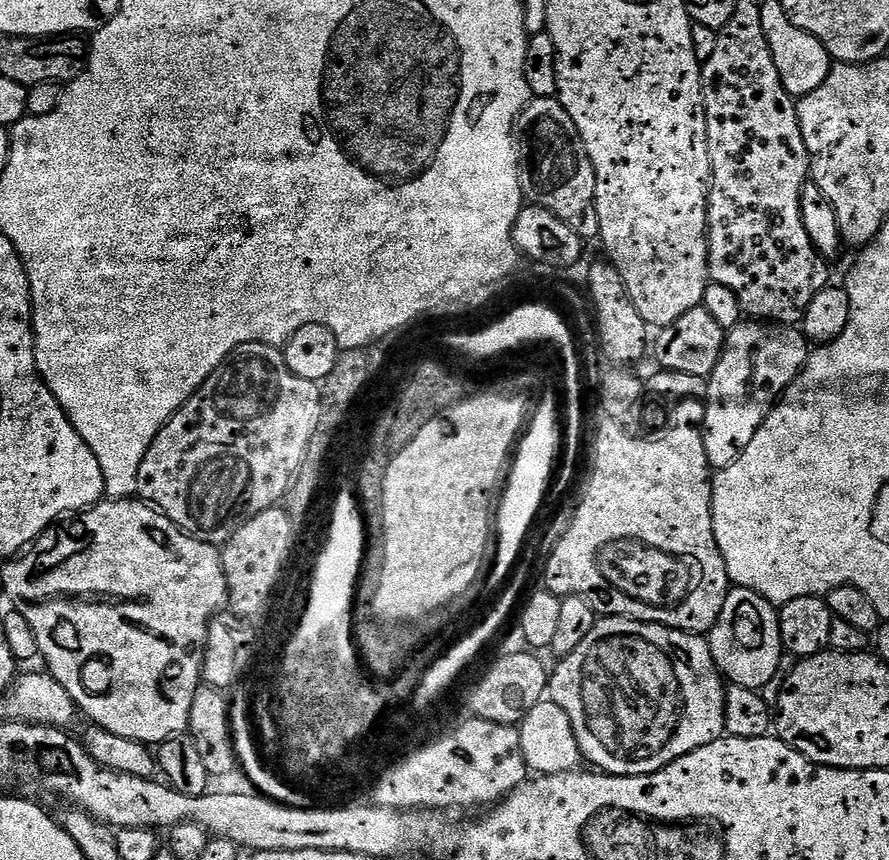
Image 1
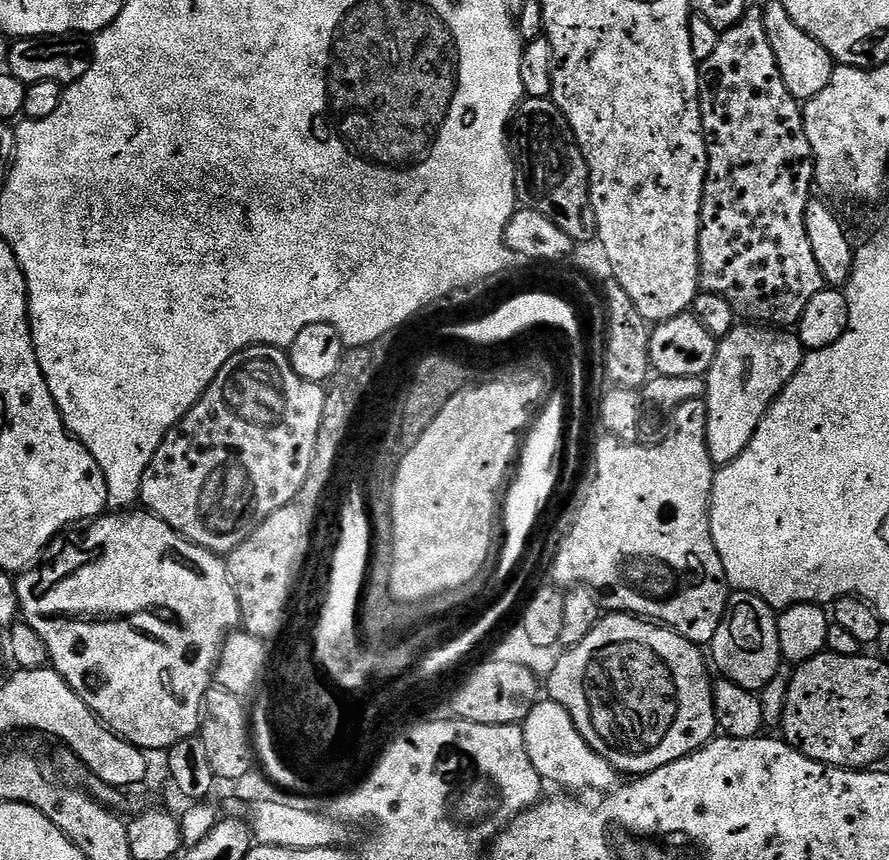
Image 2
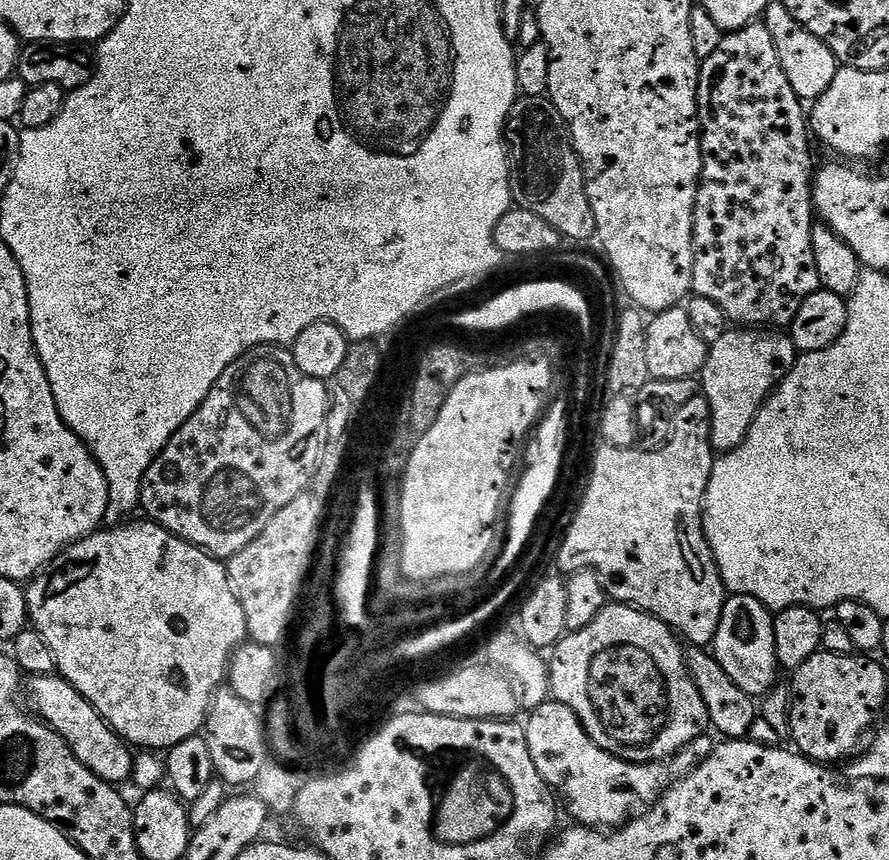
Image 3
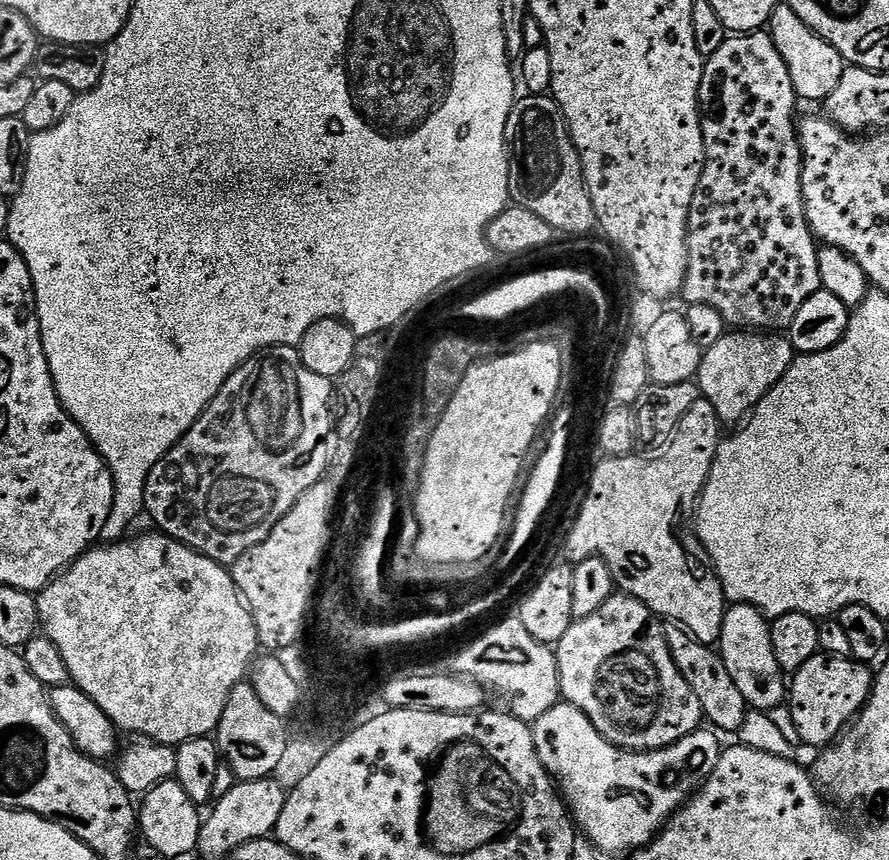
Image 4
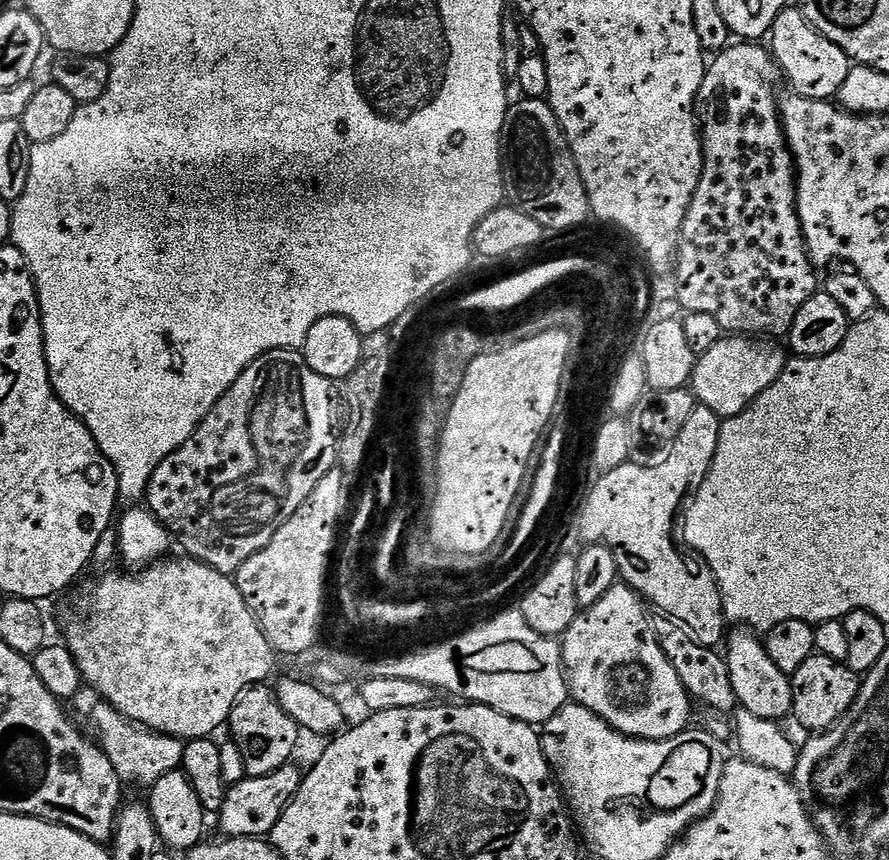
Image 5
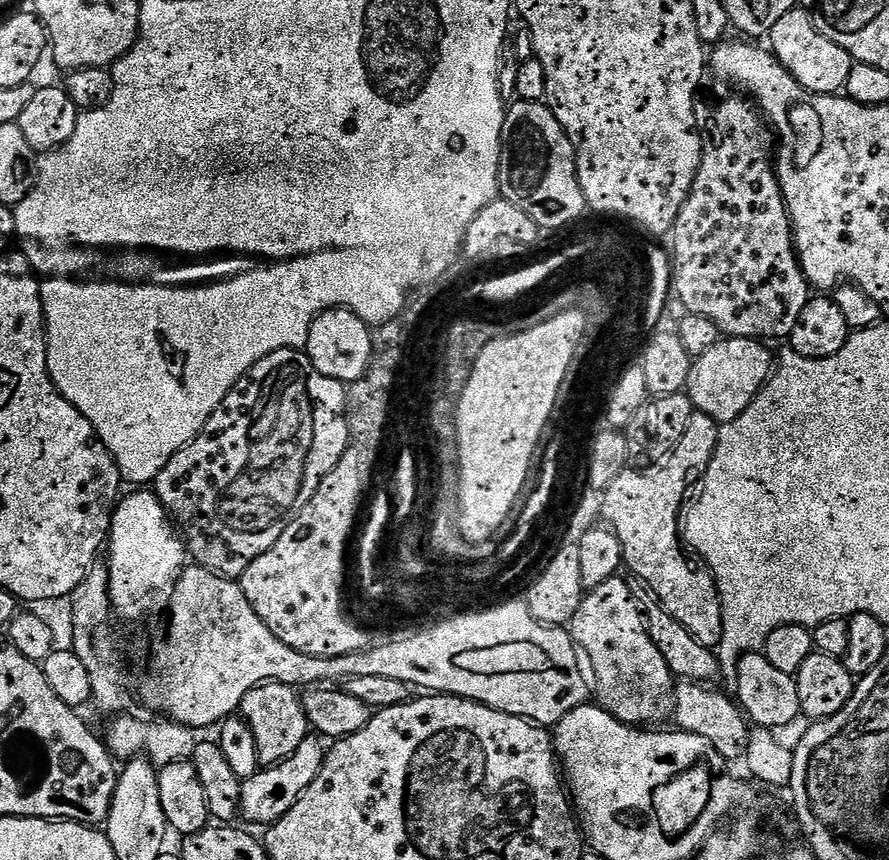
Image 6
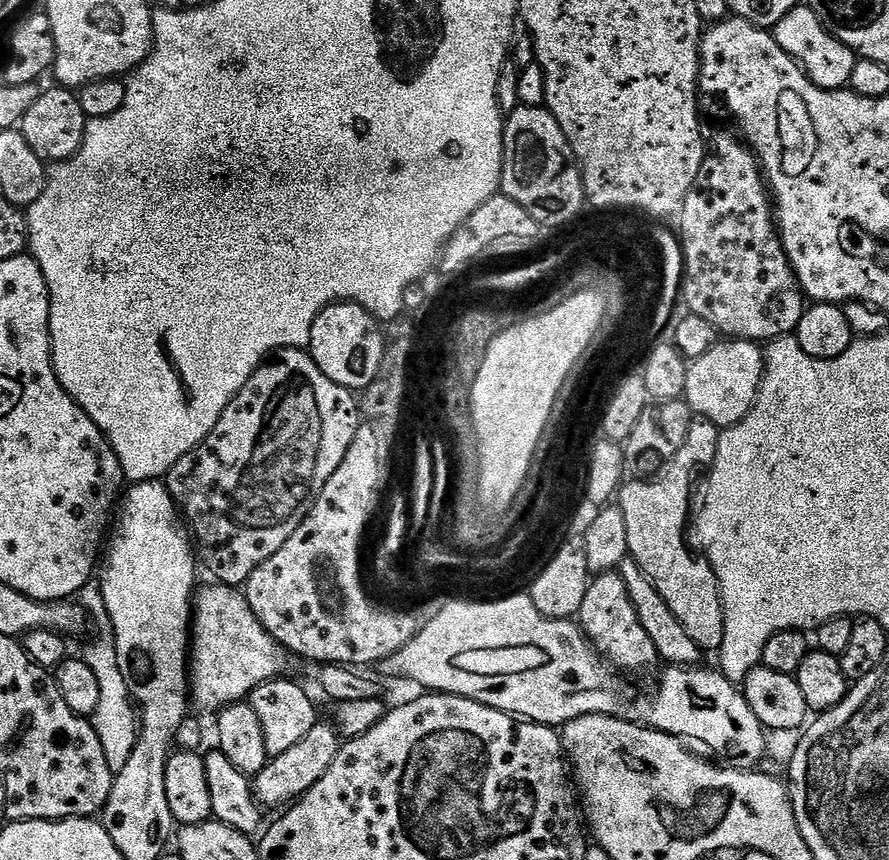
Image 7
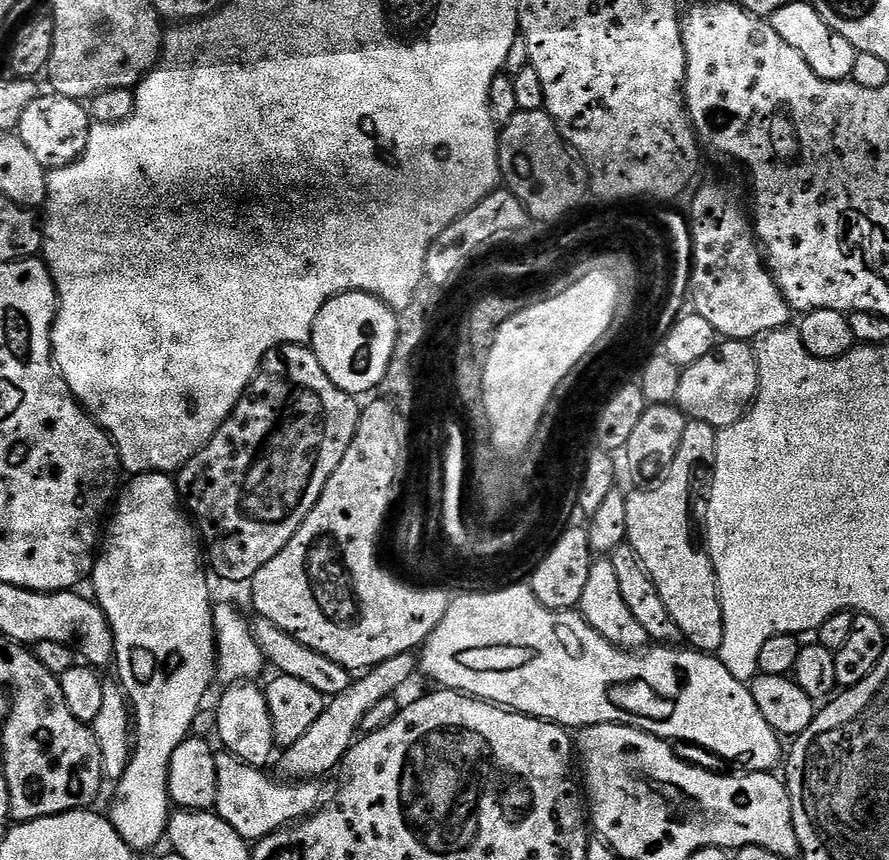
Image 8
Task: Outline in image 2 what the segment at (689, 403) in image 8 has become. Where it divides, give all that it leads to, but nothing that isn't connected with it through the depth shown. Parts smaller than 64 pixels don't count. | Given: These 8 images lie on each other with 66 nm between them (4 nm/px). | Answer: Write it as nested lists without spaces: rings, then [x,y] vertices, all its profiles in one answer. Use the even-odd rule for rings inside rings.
[[[744,322],[730,330],[716,345],[716,357],[706,374],[708,421],[706,442],[713,465],[734,462],[754,438],[754,430],[776,397],[802,366],[806,349],[795,331]]]

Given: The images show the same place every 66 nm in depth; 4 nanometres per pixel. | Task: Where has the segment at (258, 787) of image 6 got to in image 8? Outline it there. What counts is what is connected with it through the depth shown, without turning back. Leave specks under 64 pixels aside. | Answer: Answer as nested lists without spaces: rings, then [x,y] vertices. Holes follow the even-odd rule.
[[[404,652],[398,658],[390,658],[386,662],[377,664],[376,667],[367,669],[359,678],[353,679],[349,688],[325,703],[322,714],[318,714],[318,719],[314,722],[314,726],[310,726],[310,730],[306,730],[306,734],[302,734],[298,742],[294,742],[279,753],[278,764],[280,760],[280,768],[285,772],[281,773],[300,782],[312,782],[320,778],[316,776],[324,776],[332,771],[335,773],[340,767],[341,760],[352,749],[357,739],[362,718],[366,718],[366,714],[370,714],[371,707],[382,702],[382,698],[396,696],[399,688],[412,675],[417,675],[417,672],[417,657],[412,652]]]

